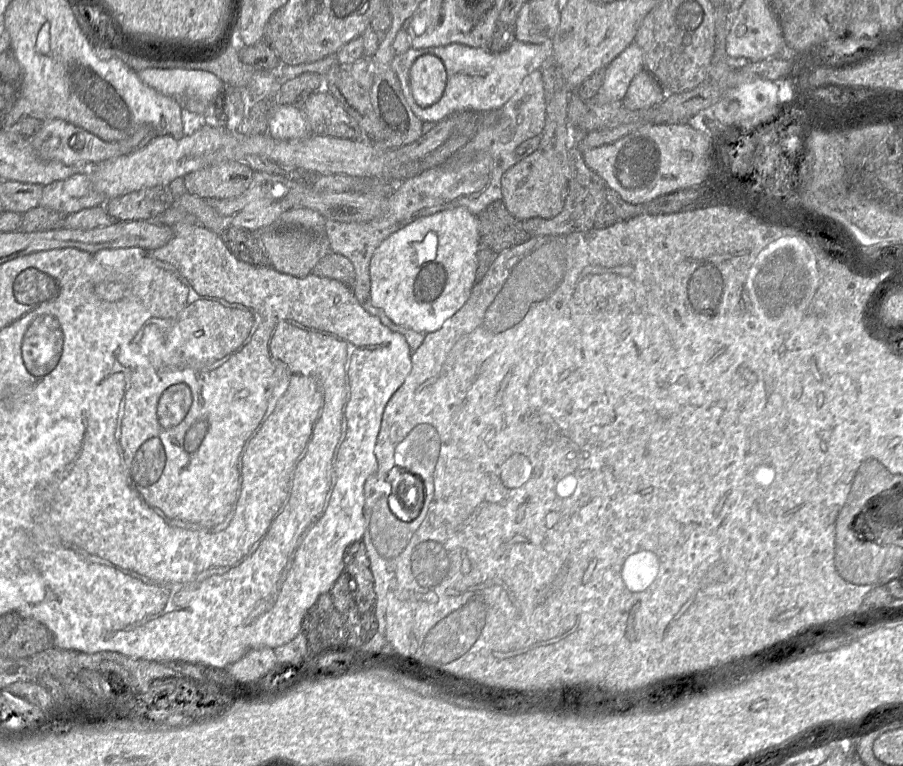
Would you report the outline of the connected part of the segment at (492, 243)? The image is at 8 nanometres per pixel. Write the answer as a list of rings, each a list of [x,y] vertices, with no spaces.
[[[502,200],[489,204],[477,219],[480,244],[497,254],[530,238],[522,228],[522,221],[507,210]]]

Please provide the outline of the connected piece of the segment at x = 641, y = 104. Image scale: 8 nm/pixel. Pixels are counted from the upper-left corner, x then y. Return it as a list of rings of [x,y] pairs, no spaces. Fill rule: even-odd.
[[[644,69],[633,78],[623,104],[630,110],[645,110],[662,103],[667,94],[658,80]]]

